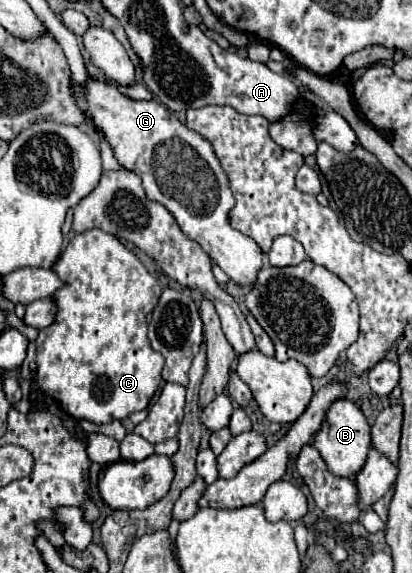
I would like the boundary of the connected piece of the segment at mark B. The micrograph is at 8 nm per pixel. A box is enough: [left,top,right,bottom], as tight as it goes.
[311,397,371,477]

